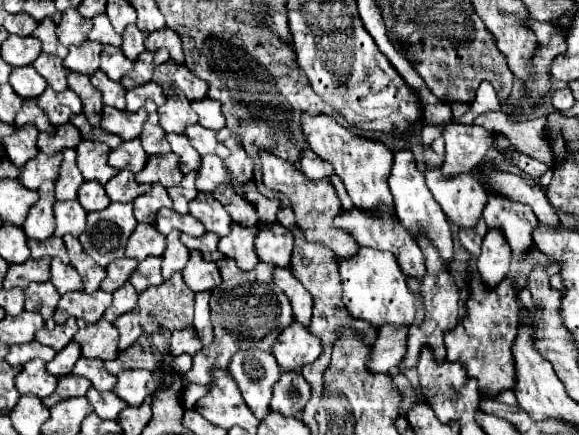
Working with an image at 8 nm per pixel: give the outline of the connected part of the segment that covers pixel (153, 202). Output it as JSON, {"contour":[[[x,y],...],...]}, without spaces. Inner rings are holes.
{"contour":[[[152,184],[152,190],[144,196],[138,196],[134,200],[134,216],[138,222],[148,222],[154,224],[156,222],[156,212],[166,206],[172,208],[172,200],[166,192],[166,188],[162,184]]]}

